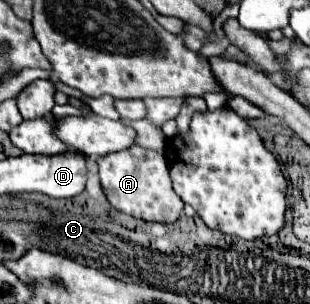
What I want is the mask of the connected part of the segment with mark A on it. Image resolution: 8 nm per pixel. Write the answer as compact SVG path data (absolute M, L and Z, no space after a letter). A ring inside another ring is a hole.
M134 145L134 149L102 157L98 161L98 167L102 191L116 211L132 215L142 221L158 221L158 223L174 223L182 215L184 203L172 189L164 155Z

